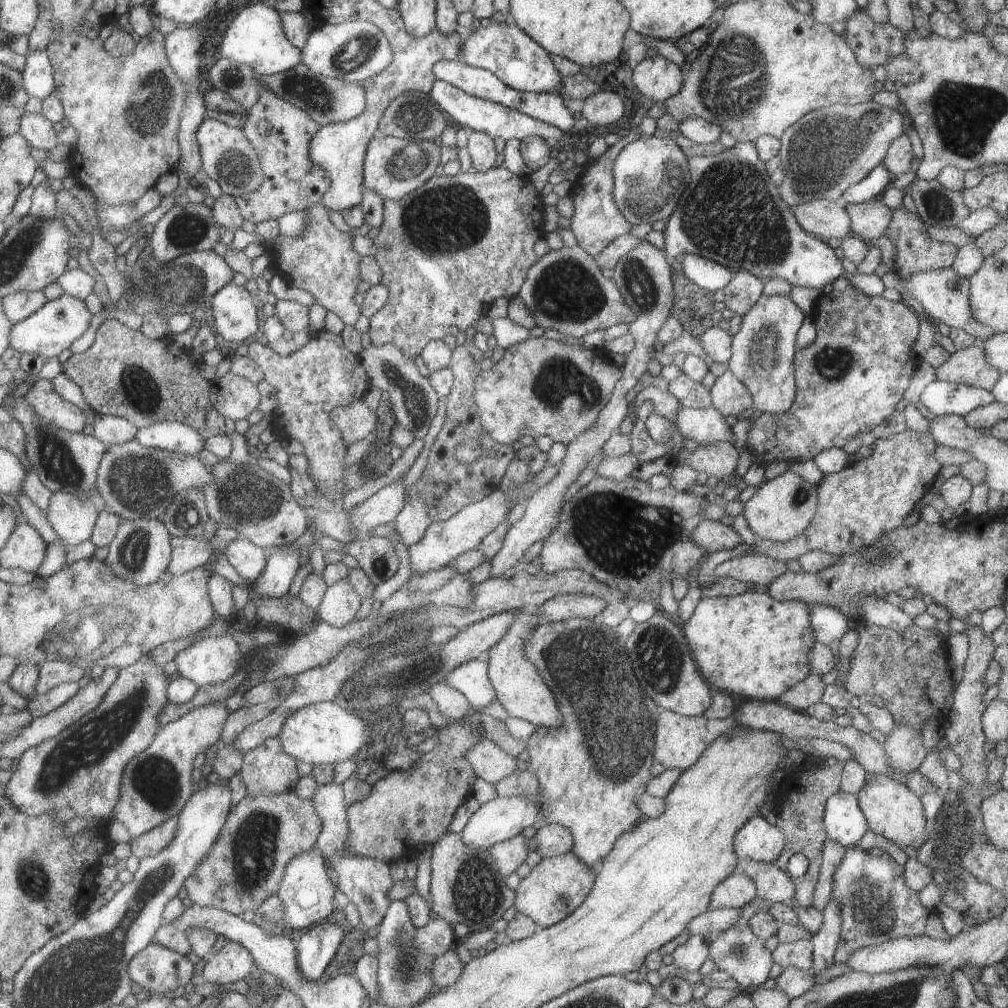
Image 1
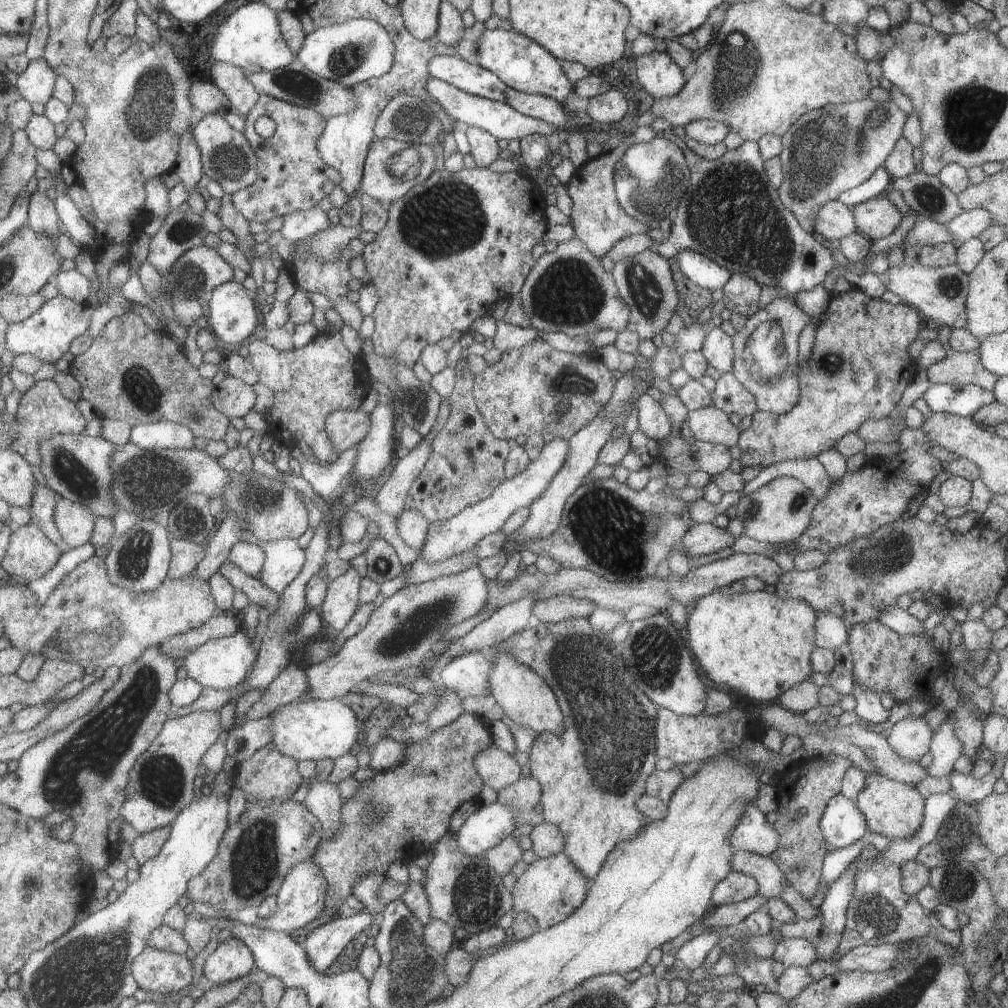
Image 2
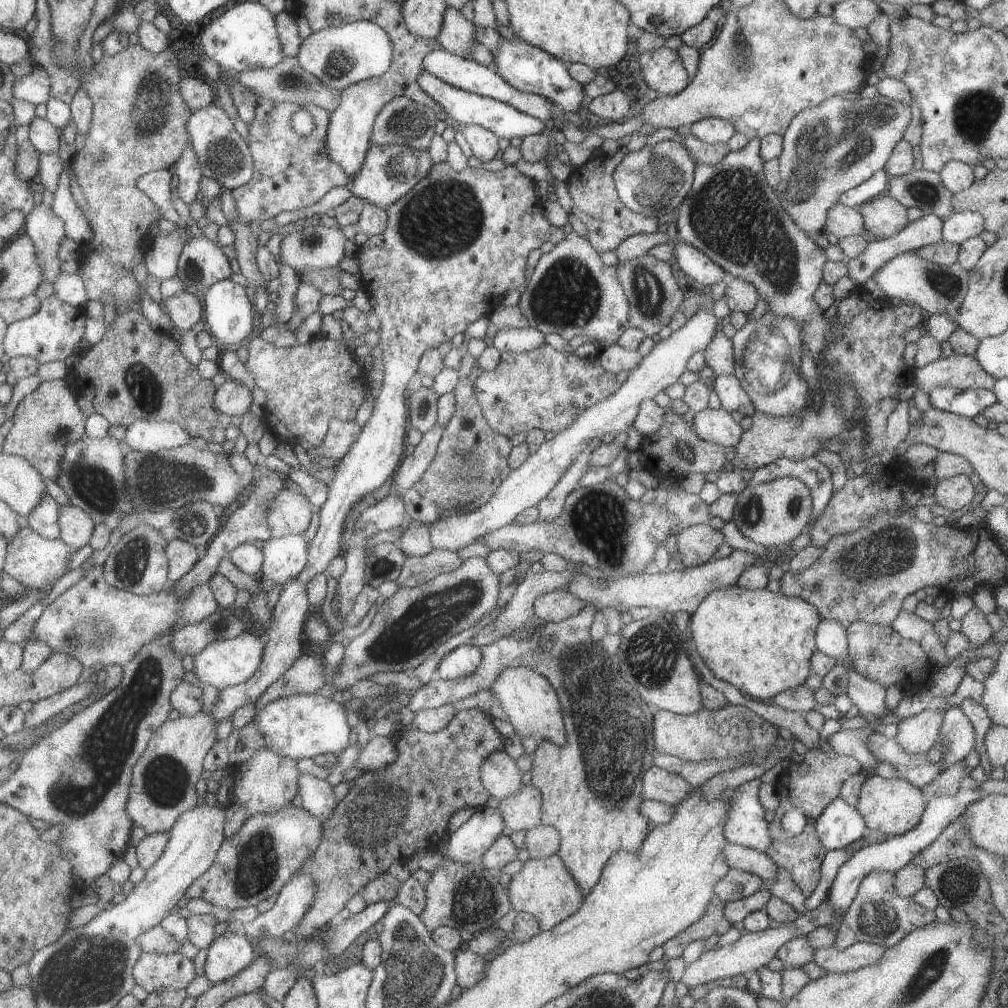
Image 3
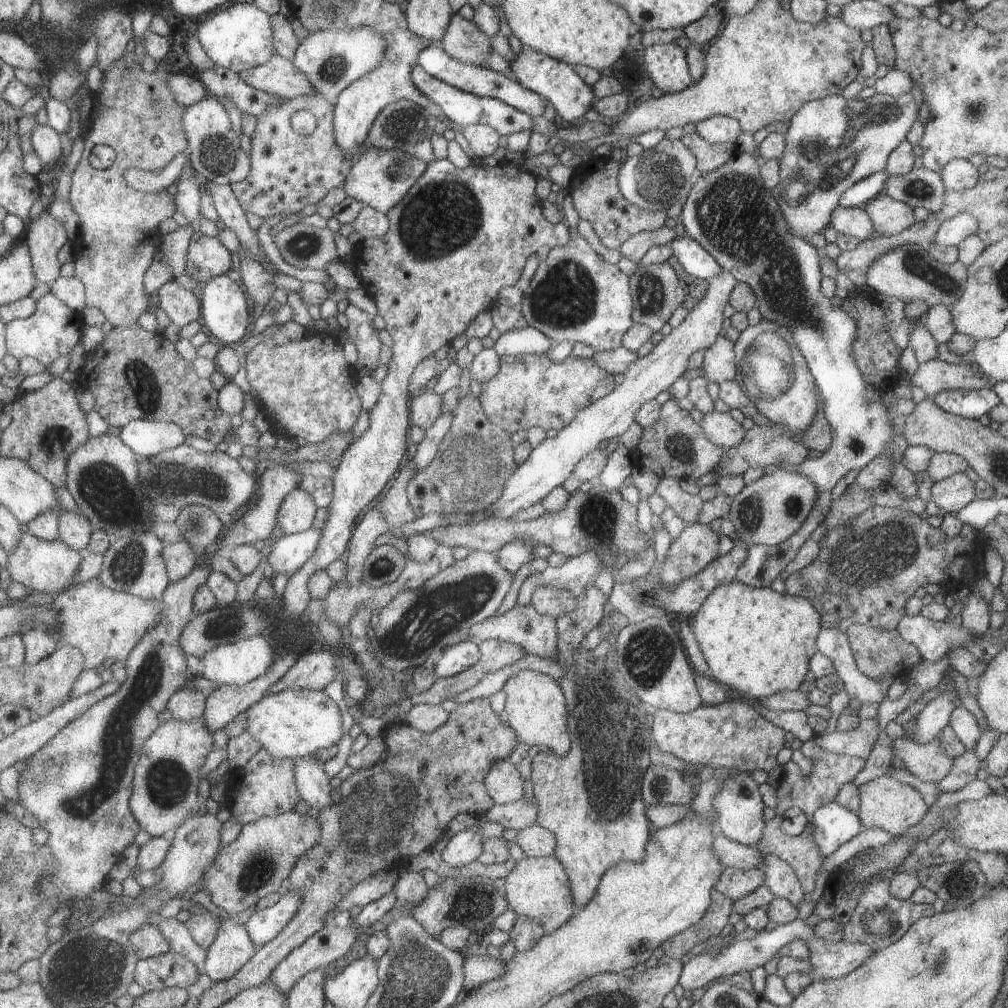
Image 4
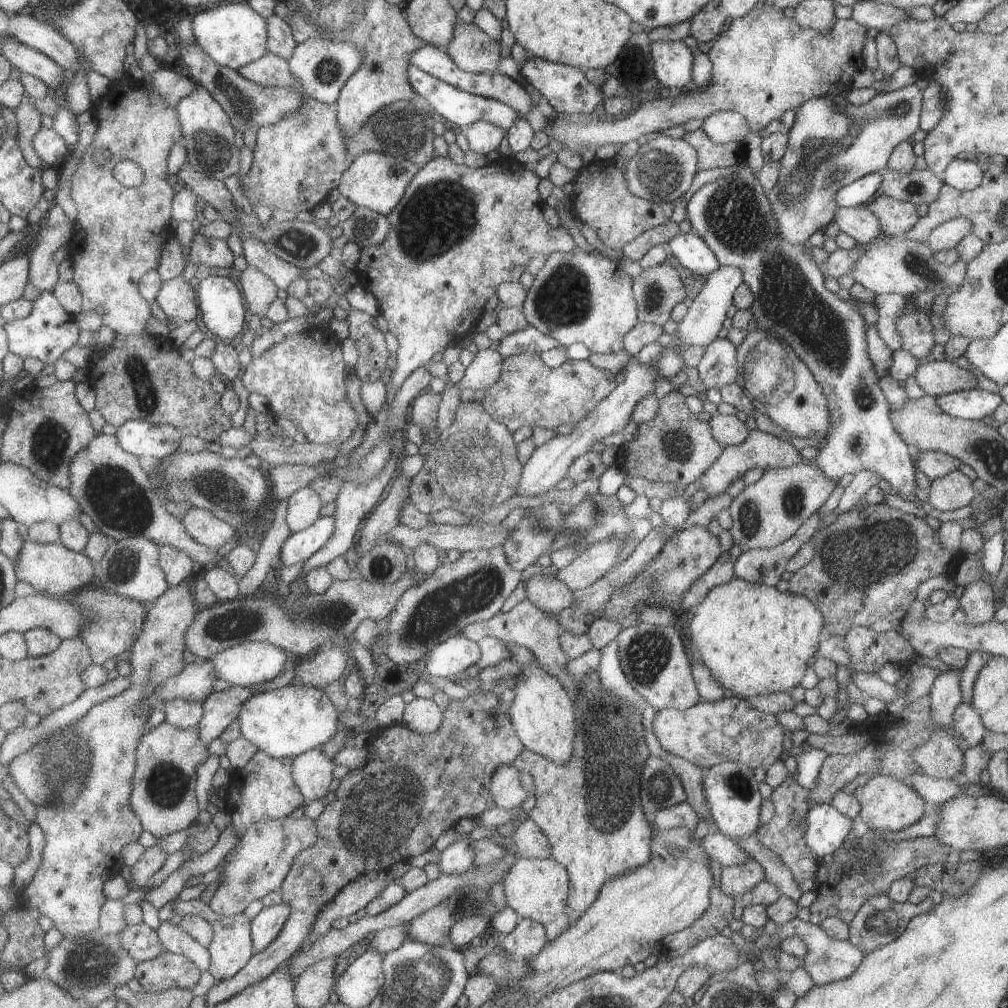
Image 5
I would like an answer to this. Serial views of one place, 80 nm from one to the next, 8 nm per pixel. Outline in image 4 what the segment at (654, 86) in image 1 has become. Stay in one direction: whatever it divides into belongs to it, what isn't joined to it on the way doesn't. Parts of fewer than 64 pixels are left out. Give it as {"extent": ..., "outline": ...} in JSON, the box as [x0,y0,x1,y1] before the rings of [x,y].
{"extent":[642,43,692,94],"outline":[[[675,43],[645,47],[642,65],[649,80],[665,94],[682,91],[692,83],[684,50]]]}

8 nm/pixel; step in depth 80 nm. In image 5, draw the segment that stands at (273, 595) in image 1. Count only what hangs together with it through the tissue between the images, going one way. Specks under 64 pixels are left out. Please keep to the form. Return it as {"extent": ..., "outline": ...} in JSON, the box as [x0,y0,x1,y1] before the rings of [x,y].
{"extent":[279,516,335,566],"outline":[[[331,516],[319,519],[307,530],[296,533],[290,532],[279,552],[283,566],[302,564],[309,560],[327,544],[327,541],[335,532],[335,527],[335,517]]]}

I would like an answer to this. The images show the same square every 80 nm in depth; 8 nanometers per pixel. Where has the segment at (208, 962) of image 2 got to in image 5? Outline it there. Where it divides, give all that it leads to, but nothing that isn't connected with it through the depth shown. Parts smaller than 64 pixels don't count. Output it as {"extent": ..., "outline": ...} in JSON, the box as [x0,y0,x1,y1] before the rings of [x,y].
{"extent":[208,913,256,981],"outline":[[[217,913],[212,925],[215,936],[208,946],[212,956],[211,974],[218,981],[233,978],[256,953],[252,920],[245,914],[223,916]]]}

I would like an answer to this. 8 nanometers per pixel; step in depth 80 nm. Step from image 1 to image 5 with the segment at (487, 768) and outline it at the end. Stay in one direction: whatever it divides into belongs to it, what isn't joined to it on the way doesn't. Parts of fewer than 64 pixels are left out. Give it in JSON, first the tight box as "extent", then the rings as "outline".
{"extent":[489,765,528,807],"outline":[[[499,765],[490,776],[489,792],[497,807],[519,807],[528,790],[519,783],[519,771],[511,765]]]}

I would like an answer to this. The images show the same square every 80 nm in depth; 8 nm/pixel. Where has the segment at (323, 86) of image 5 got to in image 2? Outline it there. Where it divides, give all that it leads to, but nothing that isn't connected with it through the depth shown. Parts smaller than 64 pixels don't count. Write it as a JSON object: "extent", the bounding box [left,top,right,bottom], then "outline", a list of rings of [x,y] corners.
{"extent":[299,19,395,87],"outline":[[[373,19],[351,20],[315,28],[308,34],[299,58],[315,74],[340,82],[341,86],[353,87],[361,81],[383,76],[395,60],[395,44],[388,31]]]}

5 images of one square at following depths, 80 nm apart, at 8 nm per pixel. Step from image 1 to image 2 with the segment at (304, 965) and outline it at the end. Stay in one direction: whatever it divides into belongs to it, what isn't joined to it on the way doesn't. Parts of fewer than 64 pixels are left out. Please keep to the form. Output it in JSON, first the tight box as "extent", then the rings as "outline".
{"extent":[302,911,378,973],"outline":[[[364,911],[350,917],[338,915],[331,922],[319,925],[308,933],[302,944],[315,970],[320,973],[327,970],[339,958],[339,954],[353,936],[378,920],[375,916],[377,915]]]}

